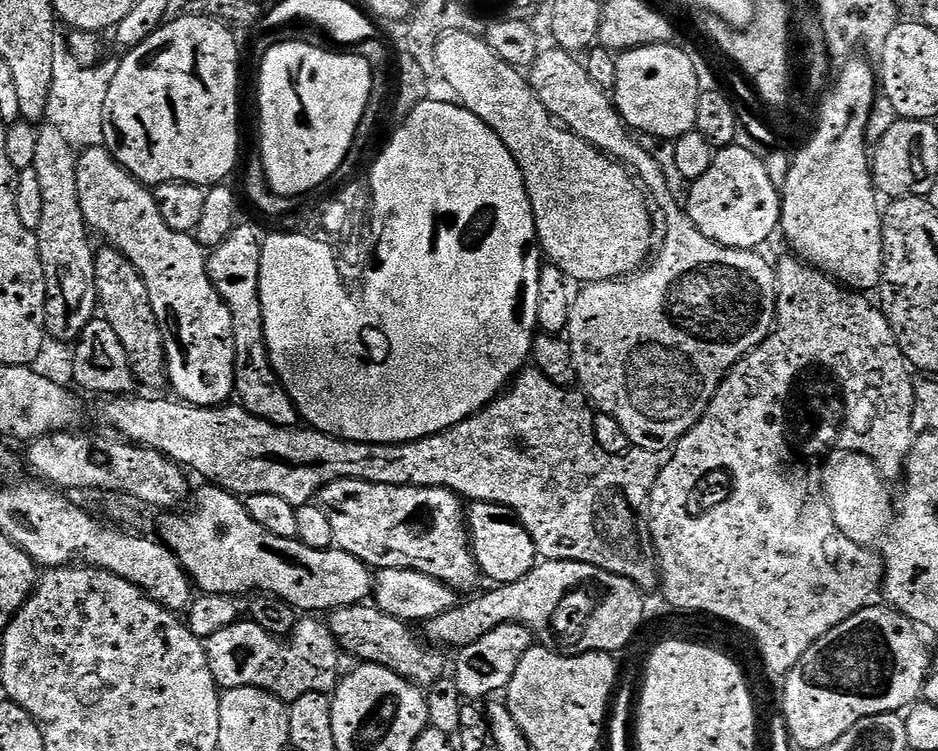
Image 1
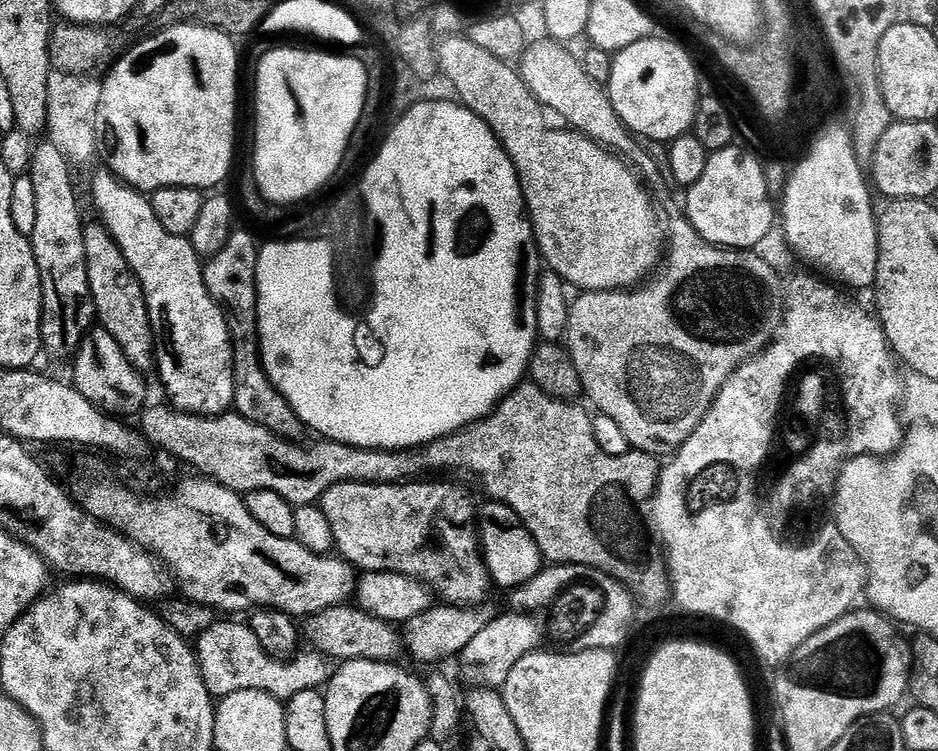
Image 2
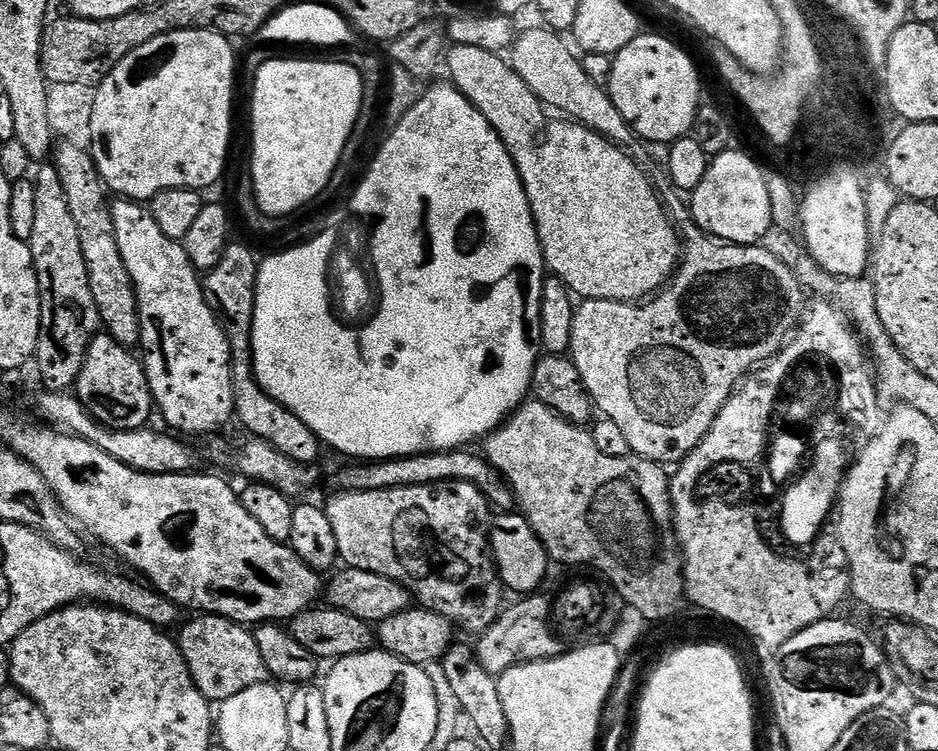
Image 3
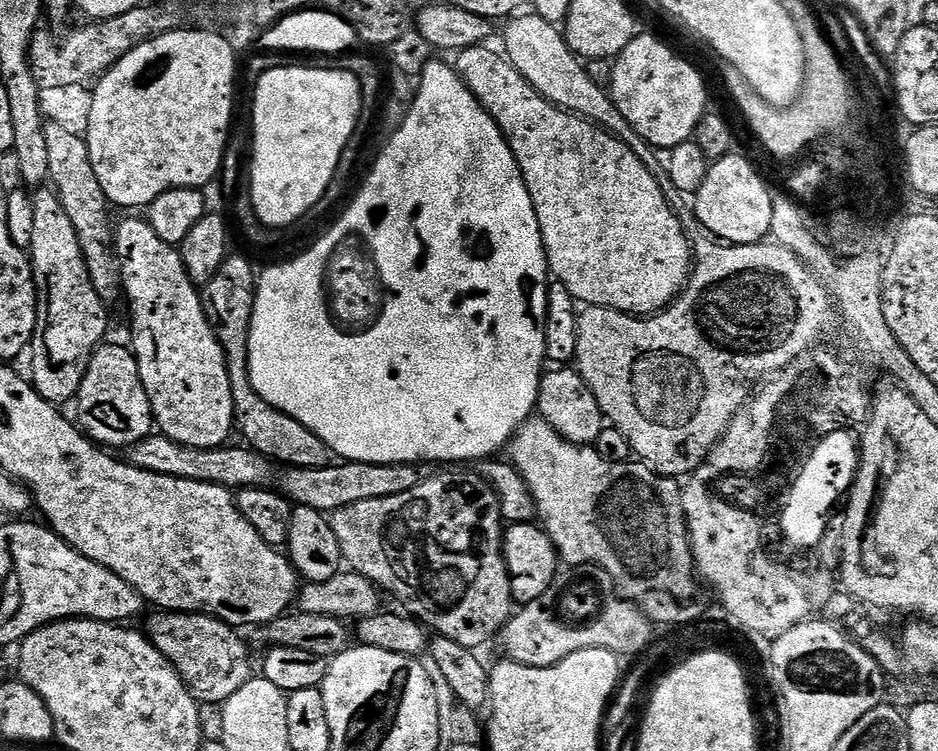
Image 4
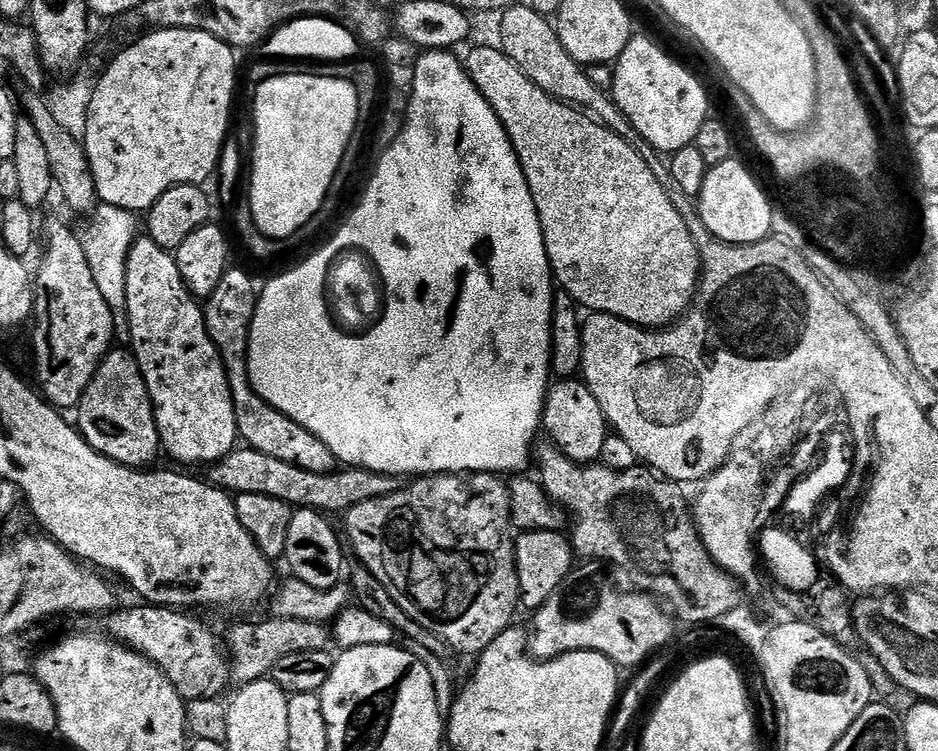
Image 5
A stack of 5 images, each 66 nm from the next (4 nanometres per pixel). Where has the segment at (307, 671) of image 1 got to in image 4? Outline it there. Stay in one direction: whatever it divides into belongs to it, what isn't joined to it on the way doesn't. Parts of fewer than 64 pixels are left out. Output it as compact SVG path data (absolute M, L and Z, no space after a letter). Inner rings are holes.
M157 611L149 615L146 635L152 645L161 652L178 670L184 685L201 705L223 705L246 682L253 679L252 656L248 644L239 636L237 629L219 620L216 616L206 616L203 612Z

